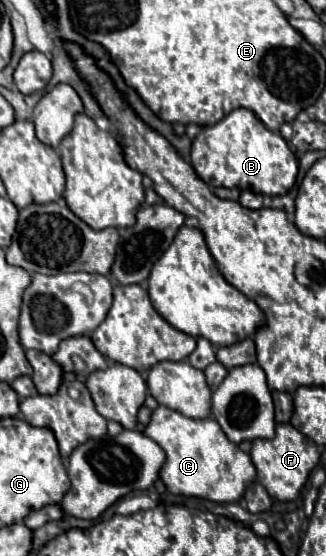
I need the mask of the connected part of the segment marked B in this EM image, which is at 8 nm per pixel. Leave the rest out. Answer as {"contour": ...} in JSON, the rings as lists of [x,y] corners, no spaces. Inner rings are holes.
{"contour":[[[237,108],[213,126],[205,126],[191,146],[191,164],[209,186],[253,190],[263,196],[283,196],[297,180],[299,164],[281,134],[271,132],[247,108]]]}

